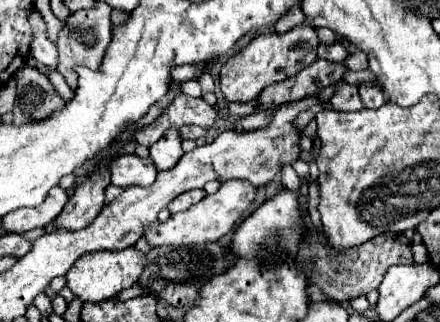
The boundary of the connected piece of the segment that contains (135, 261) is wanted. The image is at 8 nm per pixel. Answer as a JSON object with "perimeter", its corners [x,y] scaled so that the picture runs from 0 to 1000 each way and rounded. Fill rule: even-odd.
{"perimeter":[[[291,767],[282,780],[227,780],[209,792],[191,792],[191,804],[177,804],[155,842],[155,891],[168,916],[177,916],[186,935],[200,941],[227,941],[241,929],[255,929],[277,898],[295,891],[305,873],[318,866],[318,842],[327,842],[327,786],[309,767]]]}

